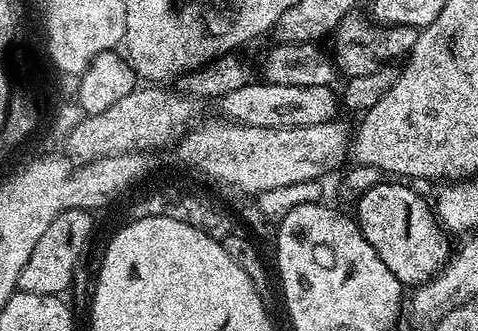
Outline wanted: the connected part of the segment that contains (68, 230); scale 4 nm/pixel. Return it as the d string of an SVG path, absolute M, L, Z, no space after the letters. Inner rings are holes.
M67 208L50 226L46 226L46 234L38 238L38 246L26 258L26 264L22 266L22 272L16 282L19 291L30 294L46 294L47 296L60 296L72 284L76 276L76 263L88 244L88 235L92 232L91 211L82 208Z

